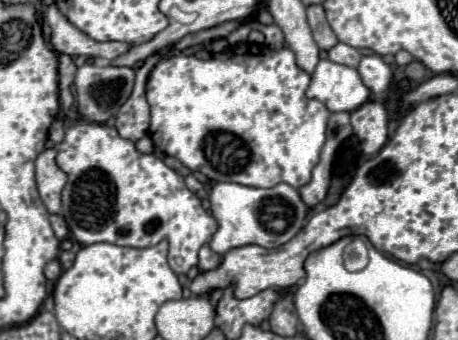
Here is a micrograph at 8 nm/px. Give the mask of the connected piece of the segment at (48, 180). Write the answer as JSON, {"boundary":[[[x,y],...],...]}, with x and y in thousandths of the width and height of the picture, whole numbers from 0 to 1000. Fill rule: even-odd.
{"boundary":[[[100,435],[83,465],[79,465],[79,541],[87,582],[105,624],[127,629],[131,624],[131,565],[144,541],[144,512],[131,506],[122,482],[122,441]]]}

